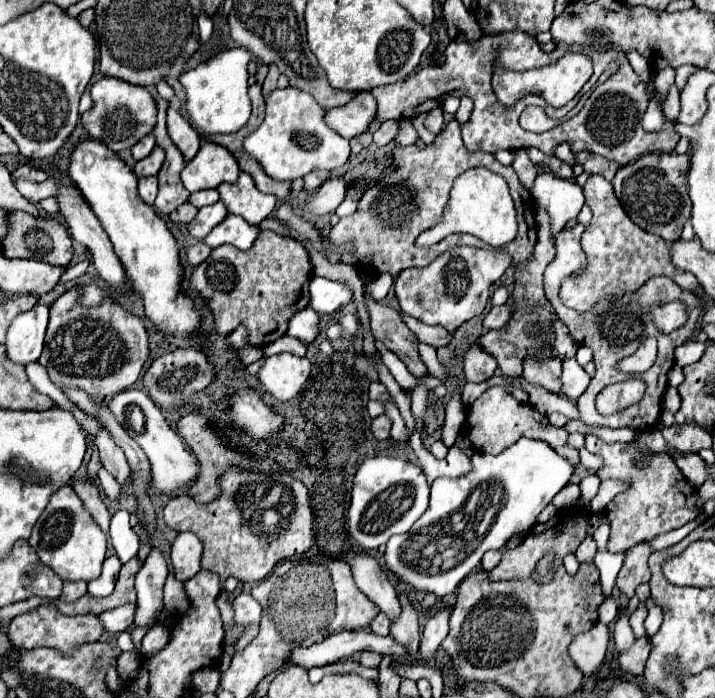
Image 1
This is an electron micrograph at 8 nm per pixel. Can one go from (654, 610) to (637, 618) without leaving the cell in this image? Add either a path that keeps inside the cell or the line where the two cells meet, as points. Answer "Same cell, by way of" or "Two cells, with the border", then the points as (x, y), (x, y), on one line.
Two cells, with the border (645, 603), (645, 606), (648, 610), (648, 615), (644, 622), (644, 626), (647, 631), (647, 636)

